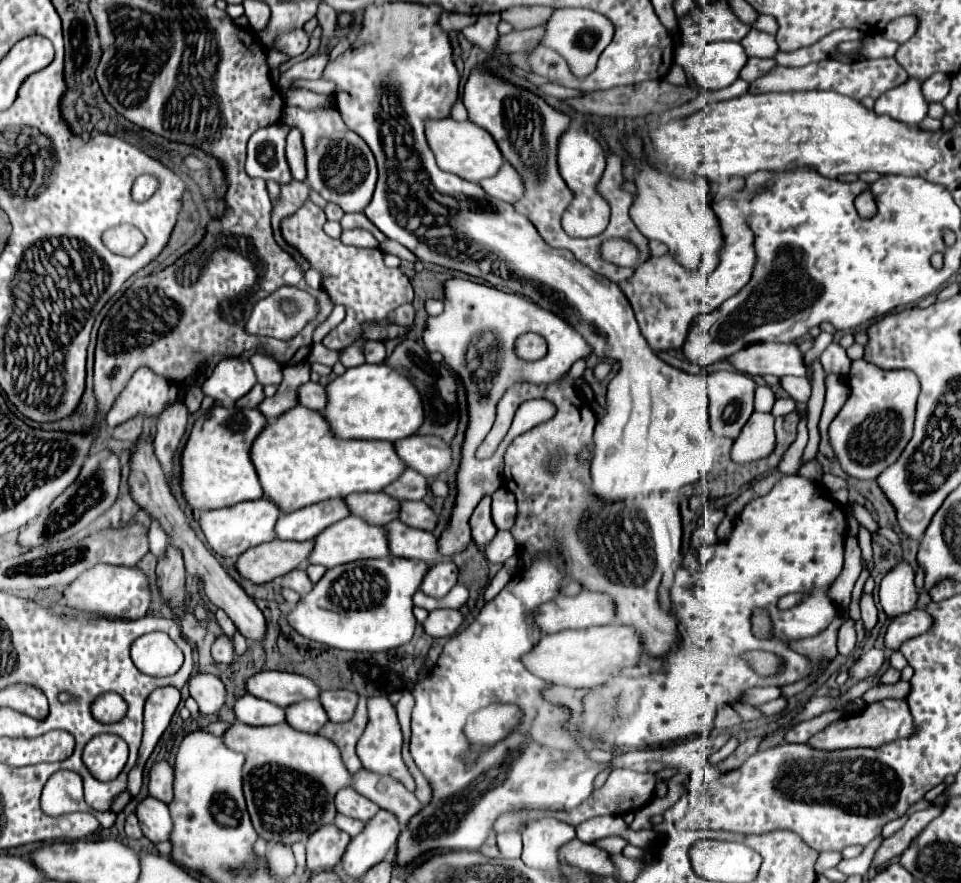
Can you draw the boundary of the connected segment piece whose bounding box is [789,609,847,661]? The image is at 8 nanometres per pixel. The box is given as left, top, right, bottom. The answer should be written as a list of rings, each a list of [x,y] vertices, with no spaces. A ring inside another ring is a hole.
[[[837,609],[835,619],[831,621],[831,625],[819,633],[817,637],[811,639],[799,639],[799,641],[789,641],[789,647],[797,653],[809,655],[813,659],[821,659],[825,657],[827,661],[831,661],[837,655],[837,631],[839,627],[847,621],[847,611],[845,609]]]

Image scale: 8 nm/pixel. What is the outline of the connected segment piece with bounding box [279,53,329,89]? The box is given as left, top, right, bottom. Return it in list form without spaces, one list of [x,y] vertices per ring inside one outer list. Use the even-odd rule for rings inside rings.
[[[317,53],[301,63],[295,63],[286,72],[280,74],[279,85],[285,89],[285,86],[292,84],[296,79],[321,79],[327,63],[329,63],[327,53]]]

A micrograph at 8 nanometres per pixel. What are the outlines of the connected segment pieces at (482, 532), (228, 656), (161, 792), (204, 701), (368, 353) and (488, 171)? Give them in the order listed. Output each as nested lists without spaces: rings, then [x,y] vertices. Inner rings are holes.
[[[483,497],[471,515],[471,535],[477,547],[485,547],[497,533],[497,527],[491,517],[491,497]]]
[[[219,635],[211,647],[211,655],[217,663],[223,663],[223,665],[231,665],[233,663],[233,653],[235,653],[235,647],[233,647],[233,641],[227,637],[227,635]]]
[[[167,761],[155,763],[149,775],[149,795],[163,803],[171,803],[173,801],[173,779],[175,779],[173,767]]]
[[[209,673],[195,675],[189,681],[189,691],[191,691],[191,697],[197,701],[199,711],[203,715],[217,713],[225,705],[225,699],[227,699],[227,689],[223,681]]]
[[[381,341],[365,343],[365,359],[367,359],[367,363],[383,363],[385,361],[385,345]]]
[[[451,117],[441,119],[441,121],[433,121],[425,129],[425,133],[427,133],[427,139],[429,139],[429,147],[435,153],[437,165],[443,171],[449,171],[449,173],[453,173],[453,175],[457,175],[465,181],[479,183],[483,179],[495,177],[499,173],[501,165],[505,163],[495,139],[485,129],[477,127],[471,121],[459,123],[459,121],[453,121]]]

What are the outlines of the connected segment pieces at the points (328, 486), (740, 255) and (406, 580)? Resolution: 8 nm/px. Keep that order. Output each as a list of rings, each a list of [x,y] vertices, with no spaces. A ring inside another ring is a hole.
[[[303,405],[293,407],[293,411],[287,411],[285,415],[277,417],[261,435],[257,437],[257,443],[253,443],[251,451],[253,465],[257,467],[257,475],[261,479],[261,487],[265,491],[265,497],[273,499],[281,511],[297,511],[301,507],[321,503],[335,497],[347,497],[357,491],[383,491],[389,483],[397,481],[407,465],[403,459],[399,459],[395,445],[389,441],[345,441],[333,435],[327,419],[313,409],[307,409]]]
[[[713,203],[713,211],[721,221],[721,231],[725,235],[725,251],[721,253],[721,263],[711,275],[685,275],[683,267],[671,259],[671,255],[649,257],[641,271],[635,271],[631,279],[619,283],[621,291],[629,299],[635,319],[641,327],[641,333],[653,351],[679,349],[685,343],[691,321],[697,315],[709,313],[717,309],[725,299],[737,295],[753,275],[753,267],[757,261],[755,255],[755,235],[745,219],[745,215],[737,209],[735,203]]]
[[[369,559],[369,561],[353,561],[347,565],[339,565],[327,569],[317,585],[313,585],[311,593],[301,597],[299,603],[289,613],[289,625],[299,631],[305,639],[323,643],[331,649],[341,651],[367,651],[379,653],[401,647],[413,639],[417,619],[413,615],[413,595],[421,585],[421,575],[429,569],[427,563],[419,559]]]

